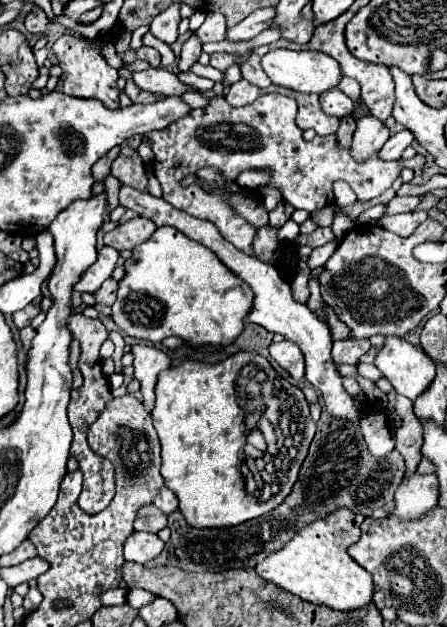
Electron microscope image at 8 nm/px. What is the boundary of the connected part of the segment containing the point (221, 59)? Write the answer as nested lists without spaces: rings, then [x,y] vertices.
[[[211,54],[211,66],[213,68],[217,68],[217,70],[221,70],[221,72],[225,72],[233,62],[239,62],[239,64],[243,64],[243,60],[245,60],[247,56],[243,56],[243,58],[235,58],[233,54]]]

